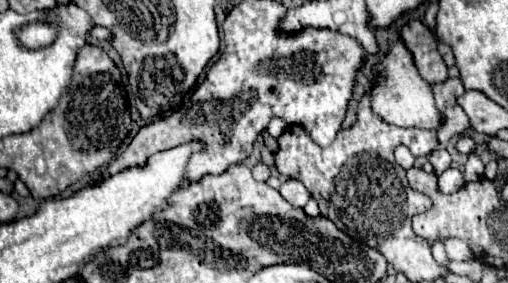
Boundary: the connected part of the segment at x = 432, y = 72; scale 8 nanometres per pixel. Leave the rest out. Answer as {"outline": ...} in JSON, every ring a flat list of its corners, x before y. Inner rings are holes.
{"outline":[[409,20,401,30,401,38,405,40,407,48,413,52,415,64,417,64,421,76,429,84,435,84,435,82,439,84,449,78,447,66,445,66,441,54,437,52,435,36,423,22]]}

